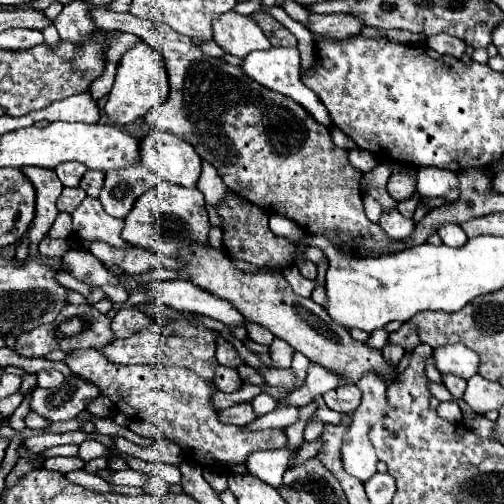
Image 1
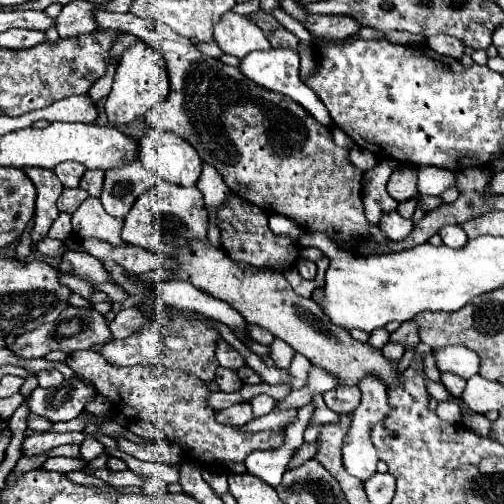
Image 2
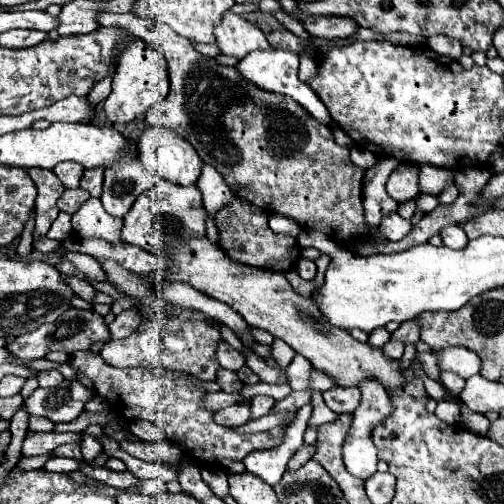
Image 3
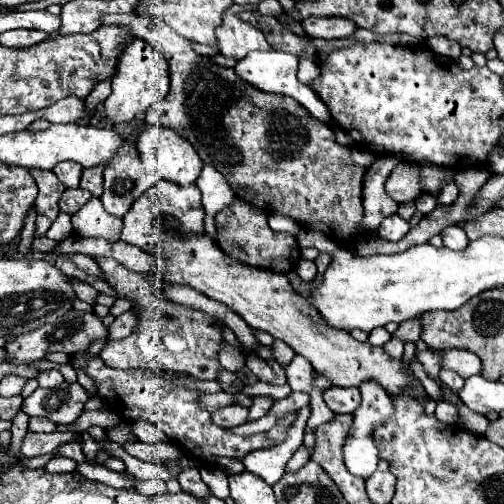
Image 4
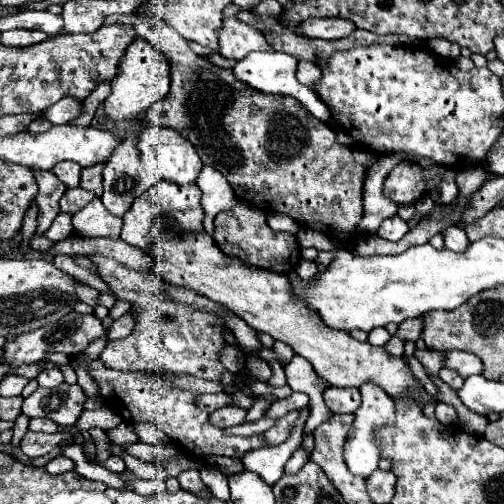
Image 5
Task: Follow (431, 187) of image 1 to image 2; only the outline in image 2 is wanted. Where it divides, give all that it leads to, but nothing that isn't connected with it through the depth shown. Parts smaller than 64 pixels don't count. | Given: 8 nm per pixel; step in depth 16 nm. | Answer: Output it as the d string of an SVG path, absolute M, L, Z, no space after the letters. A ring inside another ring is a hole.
M418 168L418 194L420 196L442 196L448 188L456 188L456 174L440 168Z

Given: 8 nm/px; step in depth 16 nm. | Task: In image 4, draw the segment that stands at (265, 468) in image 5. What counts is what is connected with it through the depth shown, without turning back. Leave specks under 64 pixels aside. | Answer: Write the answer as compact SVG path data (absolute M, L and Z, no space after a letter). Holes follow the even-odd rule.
M310 405L298 410L298 418L288 428L288 438L282 444L278 444L274 448L254 450L254 452L246 454L244 460L242 460L244 466L246 466L246 470L252 472L252 474L256 474L256 476L260 476L270 486L278 484L280 478L282 478L282 474L284 474L284 470L286 470L286 462L302 446L302 436L304 436L310 412L312 412Z

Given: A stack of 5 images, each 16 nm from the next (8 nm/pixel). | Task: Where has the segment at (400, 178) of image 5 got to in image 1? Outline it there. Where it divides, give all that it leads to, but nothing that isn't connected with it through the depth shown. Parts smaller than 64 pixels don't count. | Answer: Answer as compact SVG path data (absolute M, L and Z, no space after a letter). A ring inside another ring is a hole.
M402 172L402 174L392 174L388 180L388 194L400 202L416 192L416 174L414 172Z

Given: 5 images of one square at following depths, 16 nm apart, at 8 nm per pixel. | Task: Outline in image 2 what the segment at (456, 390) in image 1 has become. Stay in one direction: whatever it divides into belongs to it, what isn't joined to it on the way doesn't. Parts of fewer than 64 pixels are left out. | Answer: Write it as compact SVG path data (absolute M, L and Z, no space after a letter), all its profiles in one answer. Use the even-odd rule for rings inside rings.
M450 372L448 374L442 374L442 384L448 388L448 392L458 400L466 388L466 380L460 378L460 376L452 376Z

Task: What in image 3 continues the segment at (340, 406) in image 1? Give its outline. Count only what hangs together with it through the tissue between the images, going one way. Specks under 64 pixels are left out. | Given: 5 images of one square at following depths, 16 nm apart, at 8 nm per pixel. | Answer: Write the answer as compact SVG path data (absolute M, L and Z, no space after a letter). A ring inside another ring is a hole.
M336 386L324 392L324 402L336 414L352 414L360 404L360 390L356 386Z

